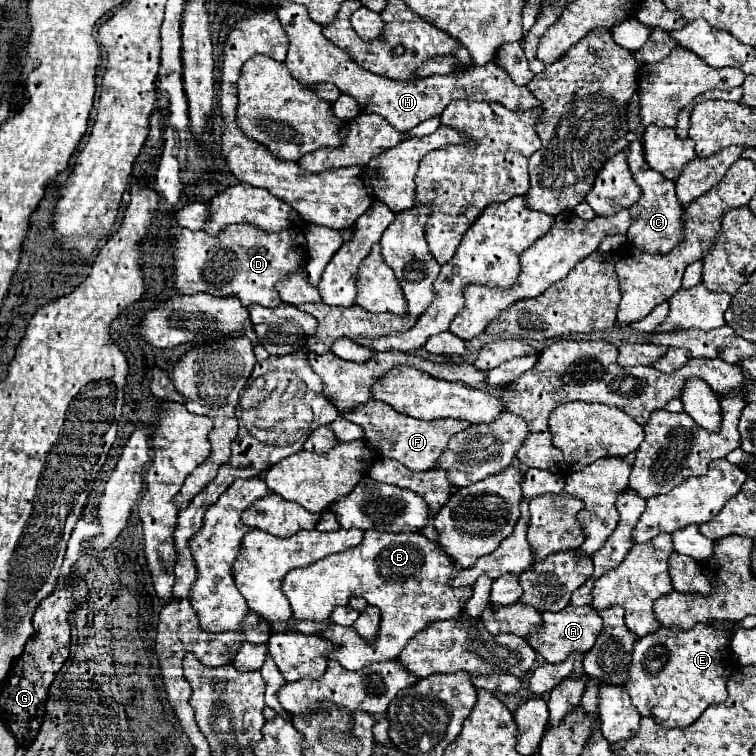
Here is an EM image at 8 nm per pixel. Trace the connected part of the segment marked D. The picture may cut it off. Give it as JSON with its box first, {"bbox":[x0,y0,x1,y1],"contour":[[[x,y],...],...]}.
{"bbox":[173,224,305,308],"contour":[[[231,224],[225,232],[221,232],[221,236],[209,236],[203,230],[181,230],[173,246],[173,282],[181,294],[207,292],[223,298],[235,296],[243,306],[257,302],[273,308],[281,304],[275,282],[299,268],[303,258],[297,250],[305,250],[305,236],[295,228],[265,232],[251,224]]]}

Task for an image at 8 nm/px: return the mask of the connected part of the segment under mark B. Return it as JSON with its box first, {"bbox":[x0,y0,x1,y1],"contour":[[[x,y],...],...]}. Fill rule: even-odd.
{"bbox":[281,530,471,670],"contour":[[[367,530],[359,546],[289,572],[281,590],[297,620],[327,620],[333,608],[345,606],[351,596],[361,596],[369,605],[381,610],[381,624],[371,642],[357,636],[355,628],[327,628],[325,632],[319,632],[321,638],[337,646],[337,650],[327,654],[329,658],[335,658],[347,670],[359,670],[371,662],[395,660],[415,632],[423,630],[433,620],[449,620],[465,608],[471,588],[449,588],[447,582],[453,572],[455,564],[449,556],[417,532],[387,534]]]}

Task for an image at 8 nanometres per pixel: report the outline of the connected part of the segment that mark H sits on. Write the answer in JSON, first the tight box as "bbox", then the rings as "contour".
{"bbox":[279,2,539,132],"contour":[[[283,2],[279,6],[279,20],[281,26],[285,26],[285,32],[289,36],[289,52],[285,58],[285,64],[293,78],[297,78],[303,84],[321,84],[331,82],[335,84],[341,94],[349,94],[357,100],[359,112],[363,114],[379,114],[383,116],[393,128],[399,132],[407,132],[421,124],[423,120],[441,116],[441,112],[447,108],[451,100],[479,100],[479,102],[499,102],[505,108],[513,112],[525,112],[539,106],[539,100],[529,92],[525,86],[515,86],[501,68],[497,68],[493,62],[483,66],[473,66],[469,72],[457,72],[457,76],[433,76],[425,80],[391,80],[385,76],[377,76],[371,72],[365,72],[357,68],[341,48],[329,44],[325,36],[321,34],[321,26],[313,22],[307,14],[307,10],[301,4],[295,2]]]}

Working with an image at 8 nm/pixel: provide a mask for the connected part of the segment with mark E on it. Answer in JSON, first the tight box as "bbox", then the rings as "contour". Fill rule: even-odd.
{"bbox":[623,624,731,728],"contour":[[[697,624],[691,630],[675,630],[661,626],[651,636],[643,636],[635,642],[633,662],[629,666],[629,678],[623,684],[631,696],[633,706],[641,716],[653,716],[665,728],[685,728],[693,724],[707,706],[721,704],[727,700],[727,678],[731,672],[731,634],[721,636],[721,632],[709,624]]]}

